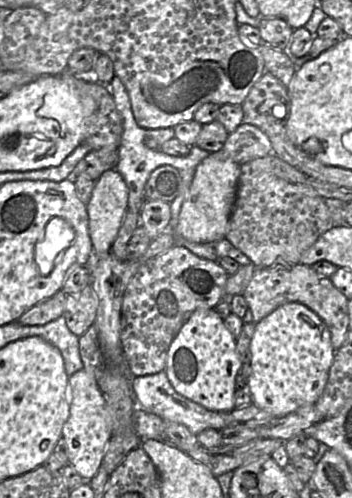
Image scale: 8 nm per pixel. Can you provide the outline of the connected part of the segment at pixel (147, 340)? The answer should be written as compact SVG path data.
M174 245L165 252L159 254L158 256L155 256L154 258L150 259L145 264L139 267L138 271L136 272L136 274L133 276L133 278L130 280L130 282L126 287L121 308L120 338L125 358L127 360L127 363L133 376L139 377L165 371L169 346L174 337L176 336L176 334L178 333L178 331L189 319L191 314L198 309L211 309L211 308L214 309L219 302L227 300L228 296L225 292L225 285L228 277L229 274L218 264L218 262L199 258L193 253L191 253L185 247L177 245Z

